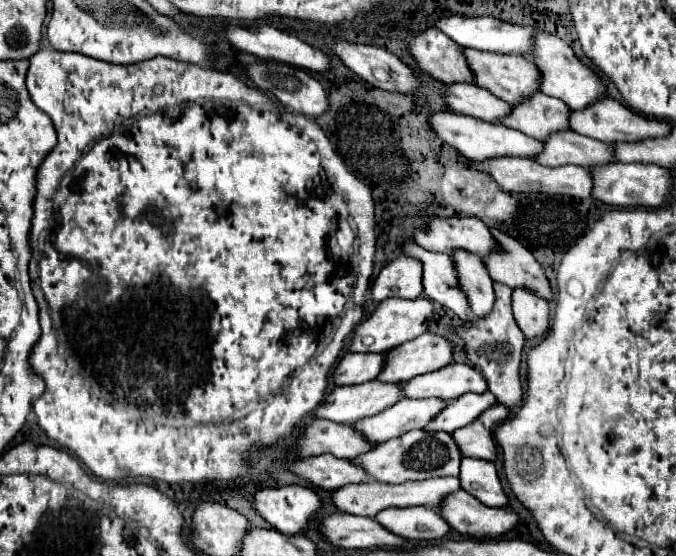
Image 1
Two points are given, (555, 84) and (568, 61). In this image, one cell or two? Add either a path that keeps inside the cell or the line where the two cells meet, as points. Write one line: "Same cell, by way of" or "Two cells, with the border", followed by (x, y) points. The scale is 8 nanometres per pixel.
Same cell, by way of (564, 74)

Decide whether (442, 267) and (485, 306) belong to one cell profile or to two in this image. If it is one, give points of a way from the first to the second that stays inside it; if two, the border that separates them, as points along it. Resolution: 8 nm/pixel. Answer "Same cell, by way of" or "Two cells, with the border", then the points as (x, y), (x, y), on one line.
Two cells, with the border (452, 255), (452, 262), (455, 262), (456, 272), (459, 276), (460, 290), (463, 290), (464, 294), (467, 295), (468, 306), (471, 306), (474, 319)

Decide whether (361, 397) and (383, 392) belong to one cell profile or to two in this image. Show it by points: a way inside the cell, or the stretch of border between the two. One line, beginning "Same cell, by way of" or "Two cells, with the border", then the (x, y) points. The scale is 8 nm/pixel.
Same cell, by way of (371, 399)

